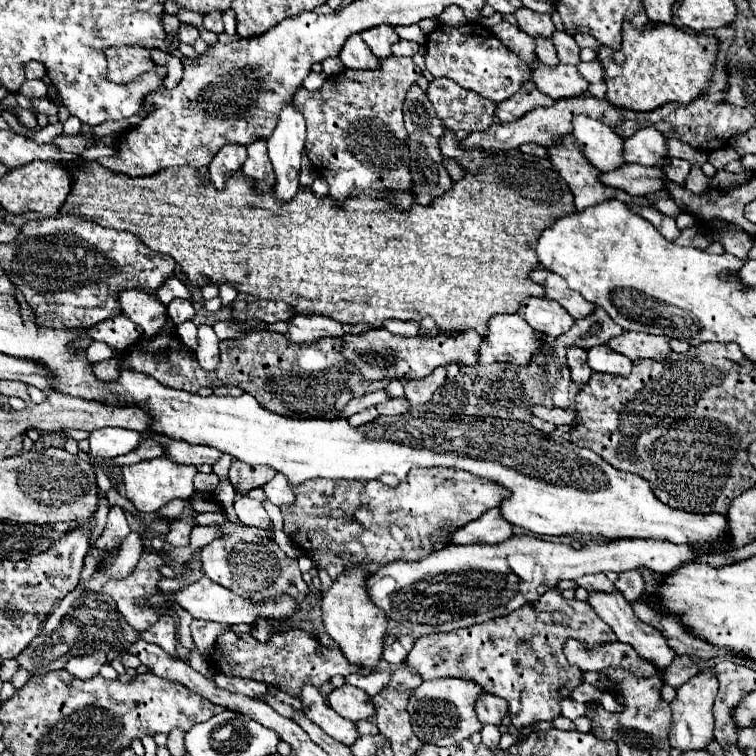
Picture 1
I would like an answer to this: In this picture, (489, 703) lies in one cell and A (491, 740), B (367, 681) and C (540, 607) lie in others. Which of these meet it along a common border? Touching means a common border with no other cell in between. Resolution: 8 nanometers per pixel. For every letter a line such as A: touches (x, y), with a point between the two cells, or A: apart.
A: touches (491, 724)
B: apart
C: touches (498, 696)

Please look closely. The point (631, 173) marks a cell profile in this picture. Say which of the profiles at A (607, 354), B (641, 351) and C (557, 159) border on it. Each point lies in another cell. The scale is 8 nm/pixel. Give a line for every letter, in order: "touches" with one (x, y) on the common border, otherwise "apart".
A: apart
B: apart
C: touches (619, 188)

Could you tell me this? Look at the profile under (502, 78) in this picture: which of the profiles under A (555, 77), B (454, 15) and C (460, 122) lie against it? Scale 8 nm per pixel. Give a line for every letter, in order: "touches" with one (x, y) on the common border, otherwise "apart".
A: touches (530, 72)
B: touches (452, 26)
C: touches (466, 88)

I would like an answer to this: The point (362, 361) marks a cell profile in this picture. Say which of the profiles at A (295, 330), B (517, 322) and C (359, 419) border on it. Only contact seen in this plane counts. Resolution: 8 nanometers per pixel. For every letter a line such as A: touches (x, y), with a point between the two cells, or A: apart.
A: touches (355, 333)
B: touches (478, 350)
C: apart

